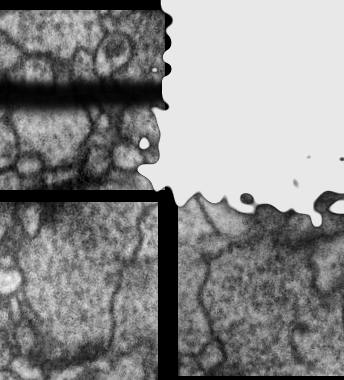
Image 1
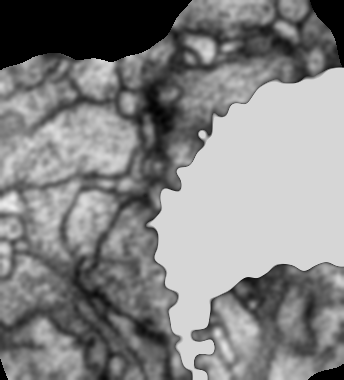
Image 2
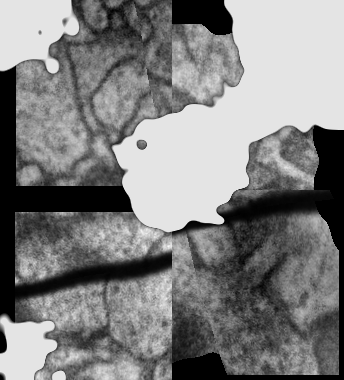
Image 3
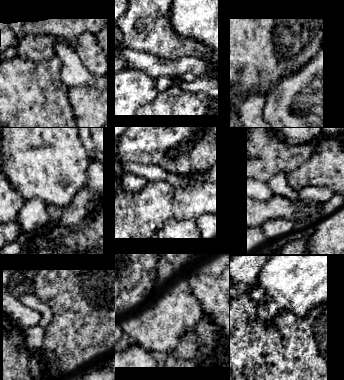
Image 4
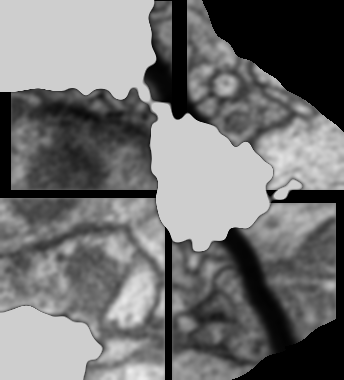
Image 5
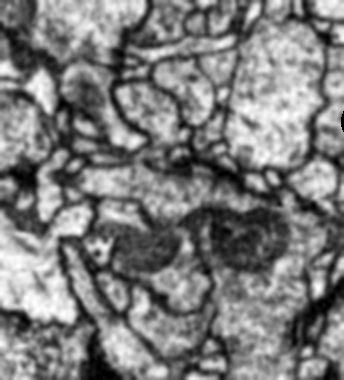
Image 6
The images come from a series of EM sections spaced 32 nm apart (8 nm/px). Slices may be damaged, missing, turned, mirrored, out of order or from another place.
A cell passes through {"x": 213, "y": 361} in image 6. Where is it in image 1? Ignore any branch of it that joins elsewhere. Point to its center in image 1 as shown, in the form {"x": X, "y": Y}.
{"x": 58, "y": 379}

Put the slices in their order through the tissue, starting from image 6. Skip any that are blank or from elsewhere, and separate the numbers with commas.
6, 5, 4, 3, 2, 1

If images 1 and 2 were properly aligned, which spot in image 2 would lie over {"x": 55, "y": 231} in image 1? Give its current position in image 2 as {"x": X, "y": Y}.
{"x": 188, "y": 112}

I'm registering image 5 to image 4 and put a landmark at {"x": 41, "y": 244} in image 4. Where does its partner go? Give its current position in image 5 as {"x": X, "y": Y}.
{"x": 57, "y": 120}

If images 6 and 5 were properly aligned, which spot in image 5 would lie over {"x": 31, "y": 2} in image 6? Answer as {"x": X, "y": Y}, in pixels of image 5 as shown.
{"x": 311, "y": 235}

